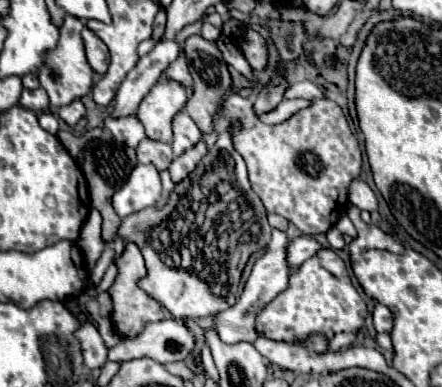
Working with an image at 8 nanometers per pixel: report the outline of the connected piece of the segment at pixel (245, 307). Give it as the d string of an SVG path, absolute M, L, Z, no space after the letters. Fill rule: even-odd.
M274 230L274 232L272 232L272 240L270 240L270 244L268 244L268 252L266 252L262 258L256 260L256 264L254 264L254 268L252 268L252 274L250 274L250 278L248 278L248 282L246 282L246 288L244 288L240 300L236 302L236 306L232 306L232 308L228 308L228 310L224 310L224 312L220 312L220 314L216 316L214 328L218 330L218 336L220 336L226 344L234 344L234 342L240 342L240 340L254 342L254 340L258 338L258 334L256 334L256 330L254 330L254 318L256 318L256 314L258 314L278 292L282 292L282 290L288 286L288 274L290 274L290 270L288 270L286 260L284 260L284 256L286 256L286 244L288 244L286 234L280 232L280 230Z

